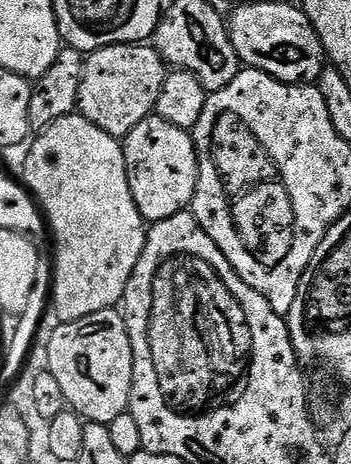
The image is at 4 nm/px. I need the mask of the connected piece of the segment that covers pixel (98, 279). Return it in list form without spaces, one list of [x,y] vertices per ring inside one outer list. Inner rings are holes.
[[[79,114],[58,118],[58,122],[43,129],[37,136],[40,137],[27,145],[23,183],[42,209],[47,227],[52,227],[52,236],[56,239],[54,279],[50,291],[51,307],[56,307],[55,319],[60,322],[77,320],[98,314],[98,310],[116,308],[124,299],[134,266],[138,266],[146,235],[145,218],[134,202],[134,194],[130,194],[121,141],[106,134],[106,130],[98,130],[94,122]]]

